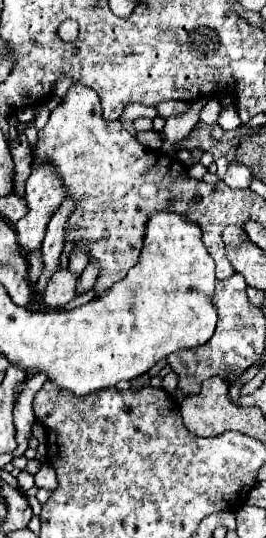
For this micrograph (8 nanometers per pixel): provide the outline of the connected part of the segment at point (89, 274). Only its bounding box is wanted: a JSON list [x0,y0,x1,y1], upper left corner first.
[77,265,97,295]

